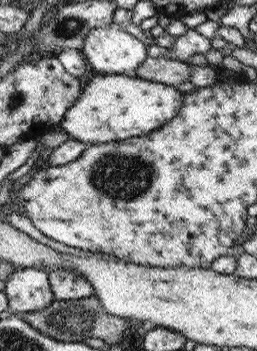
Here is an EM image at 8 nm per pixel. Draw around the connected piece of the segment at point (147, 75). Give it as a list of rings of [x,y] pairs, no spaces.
[[[147,57],[131,74],[140,79],[163,83],[177,88],[179,85],[190,81],[190,63],[171,60],[164,57]]]

